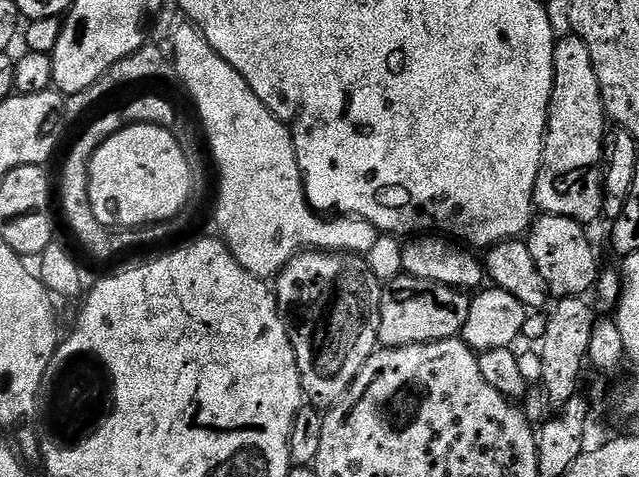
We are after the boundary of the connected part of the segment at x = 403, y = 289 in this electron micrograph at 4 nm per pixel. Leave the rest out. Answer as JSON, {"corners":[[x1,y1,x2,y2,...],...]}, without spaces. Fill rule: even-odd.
{"corners":[[409,276,395,278,383,287,380,296,379,345,413,346,455,338,463,331,469,312,470,298,463,289]]}

